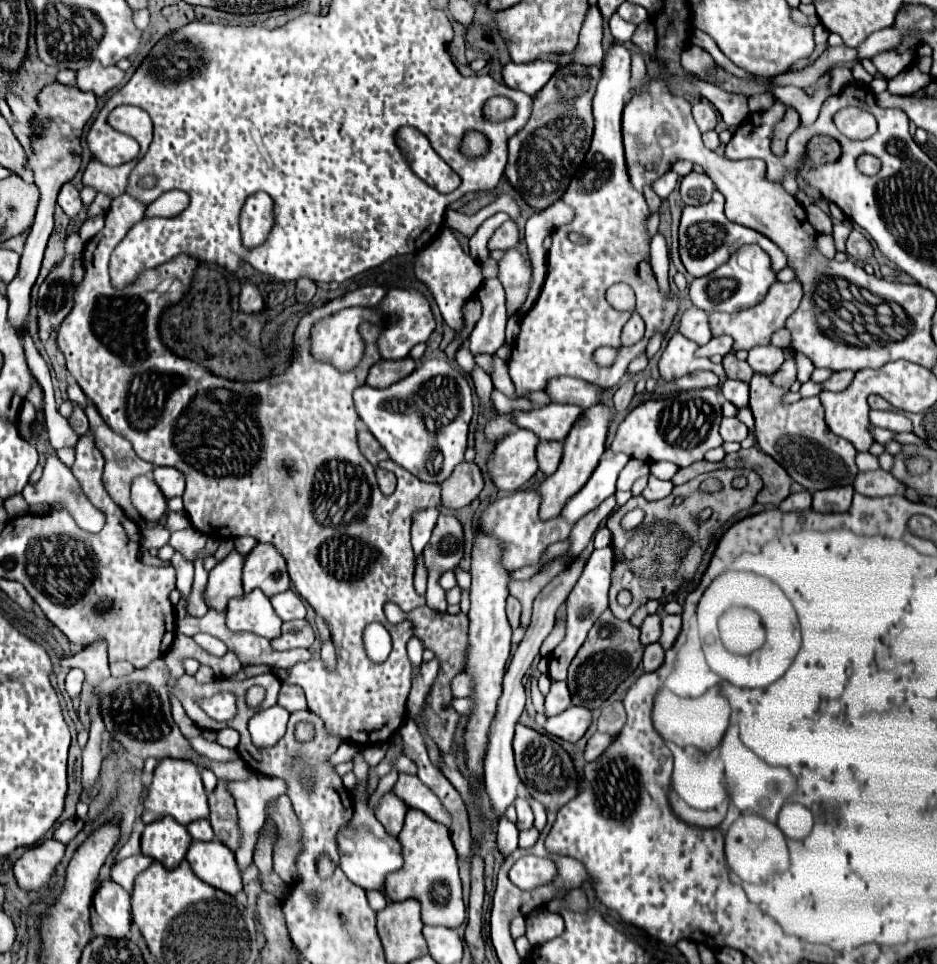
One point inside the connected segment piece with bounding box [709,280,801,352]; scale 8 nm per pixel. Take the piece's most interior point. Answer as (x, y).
(753, 327)

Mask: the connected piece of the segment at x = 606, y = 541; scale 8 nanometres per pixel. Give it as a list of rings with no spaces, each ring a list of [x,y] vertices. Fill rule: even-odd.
[[[601,526],[601,528],[597,530],[595,538],[593,538],[593,544],[595,544],[595,548],[605,548],[605,546],[611,546],[611,532],[609,532],[609,528]]]

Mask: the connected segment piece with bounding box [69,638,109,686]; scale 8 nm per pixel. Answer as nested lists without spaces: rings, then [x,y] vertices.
[[[103,638],[87,644],[87,648],[81,648],[71,660],[69,666],[77,666],[85,672],[85,680],[95,686],[99,680],[109,676],[107,666],[107,642]]]

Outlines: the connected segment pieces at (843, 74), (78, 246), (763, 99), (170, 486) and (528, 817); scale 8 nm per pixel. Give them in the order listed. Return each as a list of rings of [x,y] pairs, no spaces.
[[[837,66],[829,74],[831,74],[831,80],[833,80],[833,94],[839,94],[843,90],[843,86],[853,80],[851,70],[845,68],[845,66]]]
[[[78,232],[71,233],[65,241],[66,254],[79,254],[84,250],[84,243]]]
[[[761,92],[761,94],[755,94],[749,98],[749,110],[751,112],[759,112],[759,110],[767,110],[773,102],[773,96],[771,92]]]
[[[155,468],[153,476],[155,476],[155,482],[157,482],[157,486],[161,488],[161,492],[167,500],[183,494],[185,478],[179,470],[175,470],[175,468]]]
[[[519,796],[515,802],[515,808],[517,808],[517,828],[519,830],[529,830],[531,826],[533,826],[533,812],[531,812],[531,808],[529,808],[529,802],[527,802],[527,798],[523,798],[523,796]]]

